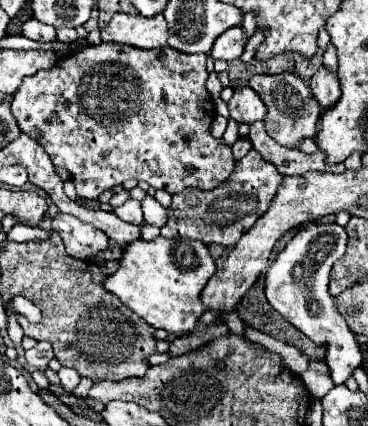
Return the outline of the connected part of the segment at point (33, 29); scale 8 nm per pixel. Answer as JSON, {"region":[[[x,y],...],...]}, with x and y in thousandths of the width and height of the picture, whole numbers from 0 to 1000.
{"region":[[[84,42],[63,61],[63,85],[84,89],[84,94],[111,94],[111,99],[149,99],[155,94],[155,70],[133,56],[117,56],[117,52]]]}

